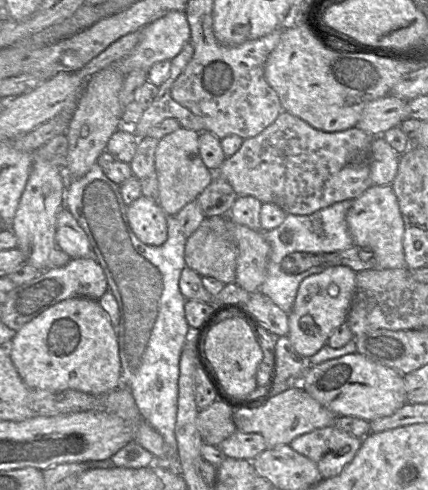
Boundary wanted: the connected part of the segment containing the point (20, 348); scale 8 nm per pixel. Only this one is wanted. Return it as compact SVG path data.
M73 297L61 301L23 325L11 342L10 358L30 388L103 395L120 386L117 338L109 316L98 300Z

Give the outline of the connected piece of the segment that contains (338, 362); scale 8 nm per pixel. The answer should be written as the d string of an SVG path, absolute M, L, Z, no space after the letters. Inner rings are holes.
M359 353L311 366L302 376L300 387L336 416L351 416L371 422L393 415L407 401L404 376Z

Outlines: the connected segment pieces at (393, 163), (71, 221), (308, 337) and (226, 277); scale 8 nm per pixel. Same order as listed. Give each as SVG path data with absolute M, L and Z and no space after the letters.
M383 136L374 137L371 151L370 176L373 185L391 185L398 172L400 155L384 140Z
M66 207L60 210L57 217L55 241L56 246L71 259L95 260L95 254L86 233Z
M348 266L325 267L320 274L305 278L299 285L289 316L287 336L294 349L310 358L326 343L332 332L346 322L356 289L356 272Z
M228 215L205 218L187 239L185 264L201 277L213 277L225 285L235 282L238 249L227 236Z

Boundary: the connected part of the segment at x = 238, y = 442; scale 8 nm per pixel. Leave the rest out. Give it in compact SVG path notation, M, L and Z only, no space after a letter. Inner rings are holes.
M236 430L217 447L225 457L251 461L267 449L267 444L264 437L258 433Z

